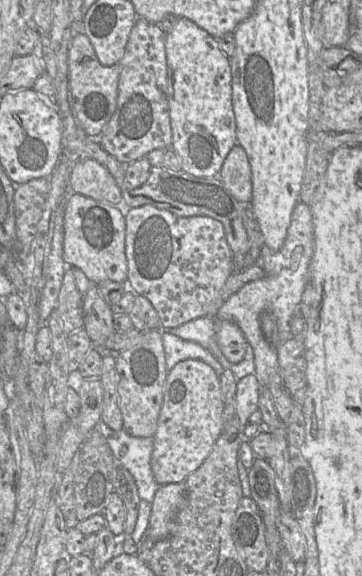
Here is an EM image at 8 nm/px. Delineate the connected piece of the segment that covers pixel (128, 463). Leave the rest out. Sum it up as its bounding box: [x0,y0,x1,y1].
[95,421,161,503]

